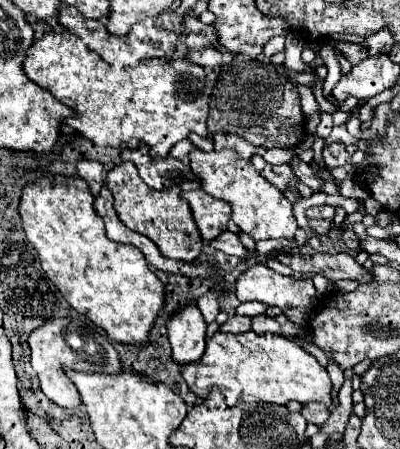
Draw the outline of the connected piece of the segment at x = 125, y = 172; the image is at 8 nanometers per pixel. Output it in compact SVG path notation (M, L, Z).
M129 161L115 165L107 173L105 181L109 191L113 193L113 205L121 223L127 225L131 231L149 237L159 247L163 257L191 263L201 255L203 249L201 233L197 231L193 213L187 201L181 199L181 189L177 185L163 191L155 191L143 183L143 179L137 173L137 167Z

